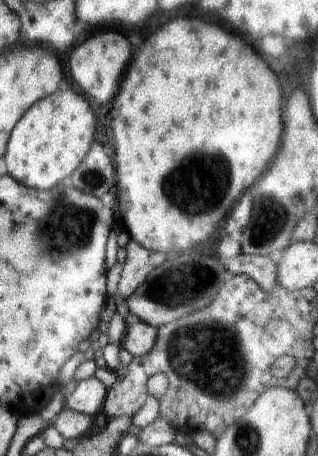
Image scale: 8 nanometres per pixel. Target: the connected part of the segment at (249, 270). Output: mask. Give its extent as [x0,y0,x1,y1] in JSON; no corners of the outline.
[226,252,276,293]

